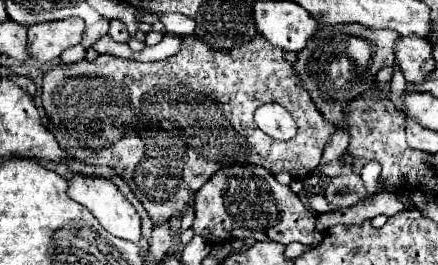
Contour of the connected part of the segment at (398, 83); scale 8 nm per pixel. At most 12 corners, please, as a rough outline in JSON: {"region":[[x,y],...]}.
{"region":[[393,66],[390,100],[402,111],[402,91],[406,80],[400,68]]}

